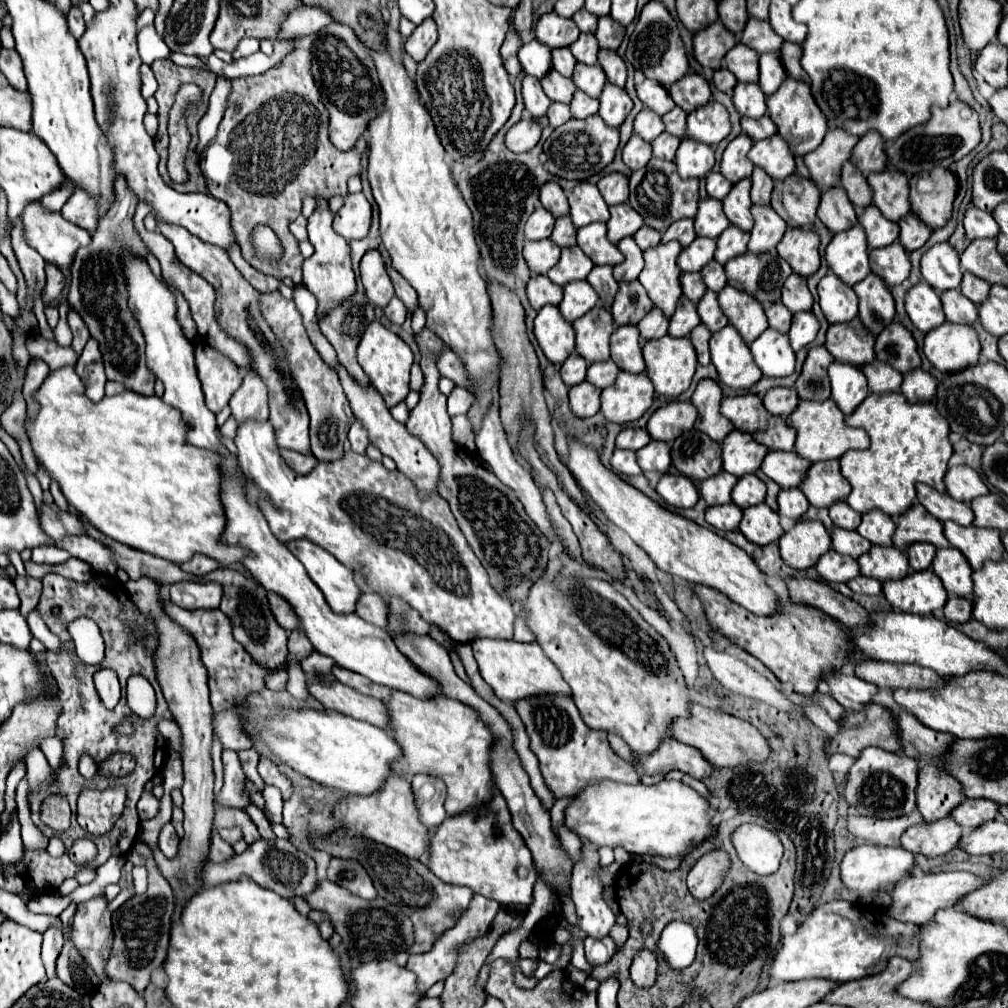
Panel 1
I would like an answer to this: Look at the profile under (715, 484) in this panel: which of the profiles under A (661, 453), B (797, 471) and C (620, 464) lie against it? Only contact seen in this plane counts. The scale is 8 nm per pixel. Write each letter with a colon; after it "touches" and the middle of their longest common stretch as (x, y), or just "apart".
A: apart
B: apart
C: apart

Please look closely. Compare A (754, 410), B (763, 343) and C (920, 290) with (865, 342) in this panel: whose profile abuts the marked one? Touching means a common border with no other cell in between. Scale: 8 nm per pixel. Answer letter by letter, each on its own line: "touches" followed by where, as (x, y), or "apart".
A: apart
B: apart
C: apart

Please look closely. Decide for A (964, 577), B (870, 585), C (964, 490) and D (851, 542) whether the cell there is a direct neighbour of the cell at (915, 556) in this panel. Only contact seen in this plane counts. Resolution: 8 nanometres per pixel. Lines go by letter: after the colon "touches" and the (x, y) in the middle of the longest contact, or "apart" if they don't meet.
A: touches (932, 557)
B: apart
C: apart
D: apart

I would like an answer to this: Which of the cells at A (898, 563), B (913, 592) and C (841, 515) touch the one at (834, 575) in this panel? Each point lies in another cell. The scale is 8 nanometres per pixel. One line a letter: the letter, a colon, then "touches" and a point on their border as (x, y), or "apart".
A: touches (858, 565)
B: apart
C: apart

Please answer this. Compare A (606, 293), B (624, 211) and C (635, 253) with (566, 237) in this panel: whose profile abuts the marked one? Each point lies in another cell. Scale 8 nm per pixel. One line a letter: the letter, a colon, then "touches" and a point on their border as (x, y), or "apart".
A: apart
B: apart
C: apart

